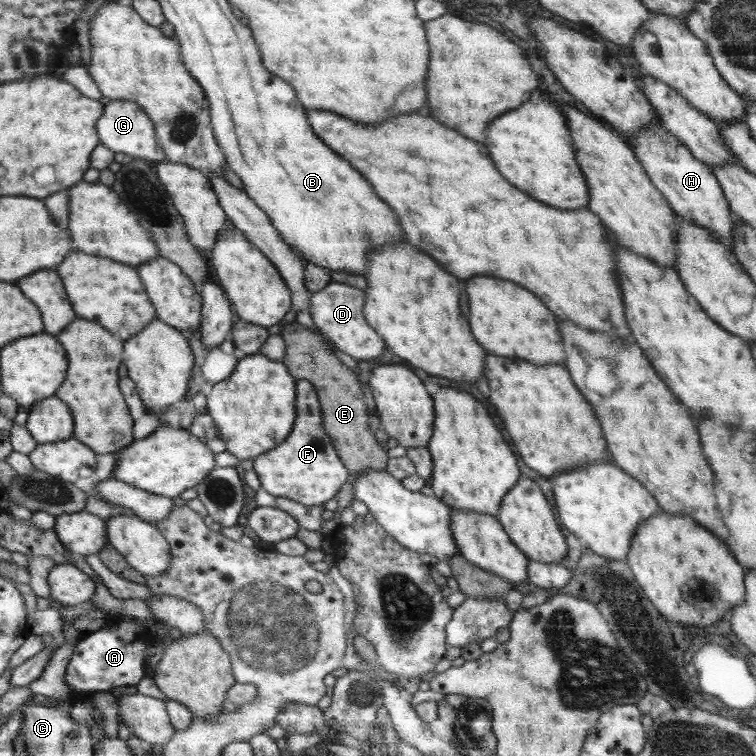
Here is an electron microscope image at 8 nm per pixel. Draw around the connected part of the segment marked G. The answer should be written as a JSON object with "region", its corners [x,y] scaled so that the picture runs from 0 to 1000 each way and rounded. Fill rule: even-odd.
{"region":[[[153,132],[146,134],[138,146],[138,152],[130,160],[132,192],[146,196],[152,204],[159,201],[177,209],[190,209],[196,213],[214,214],[221,212],[214,190],[205,177],[205,164],[198,153],[177,135]]]}

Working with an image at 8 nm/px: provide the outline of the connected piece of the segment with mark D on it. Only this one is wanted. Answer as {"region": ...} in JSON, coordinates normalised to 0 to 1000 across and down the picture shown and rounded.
{"region":[[[438,370],[426,384],[411,389],[411,407],[407,410],[415,431],[419,431],[421,437],[430,442],[447,463],[456,466],[474,479],[484,478],[487,474],[495,476],[508,463],[505,447],[500,444],[496,433],[485,426],[481,411],[484,399],[483,386],[475,380]]]}

